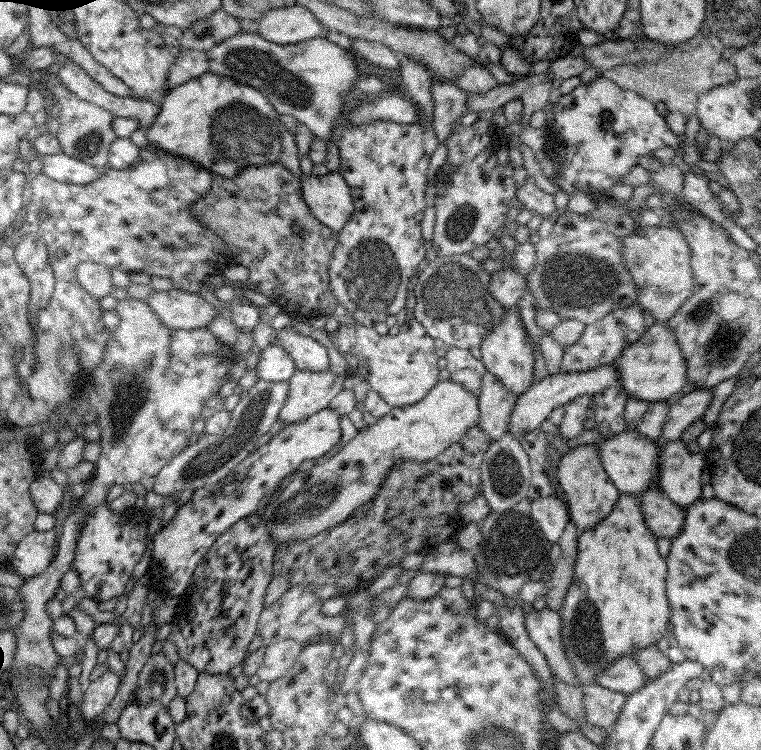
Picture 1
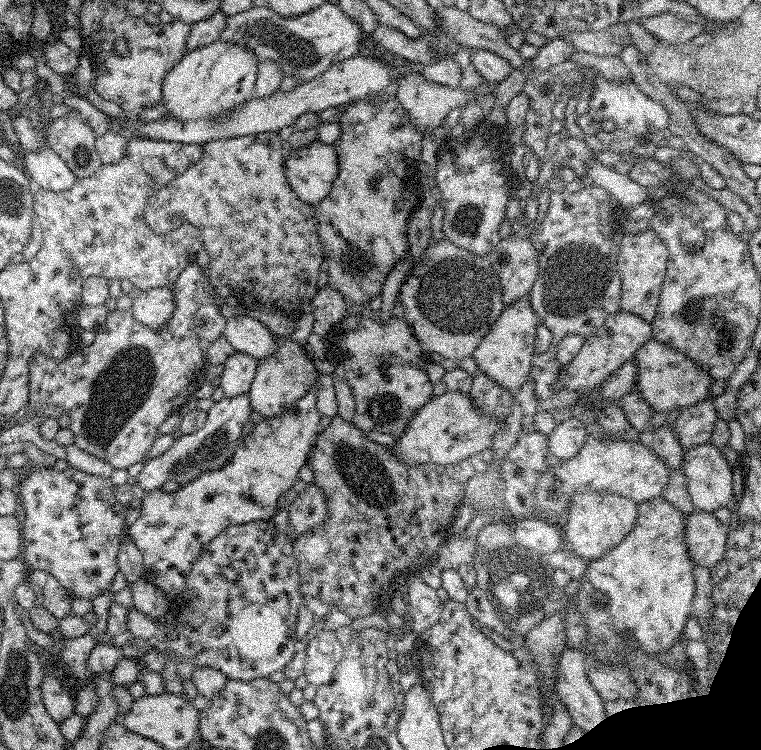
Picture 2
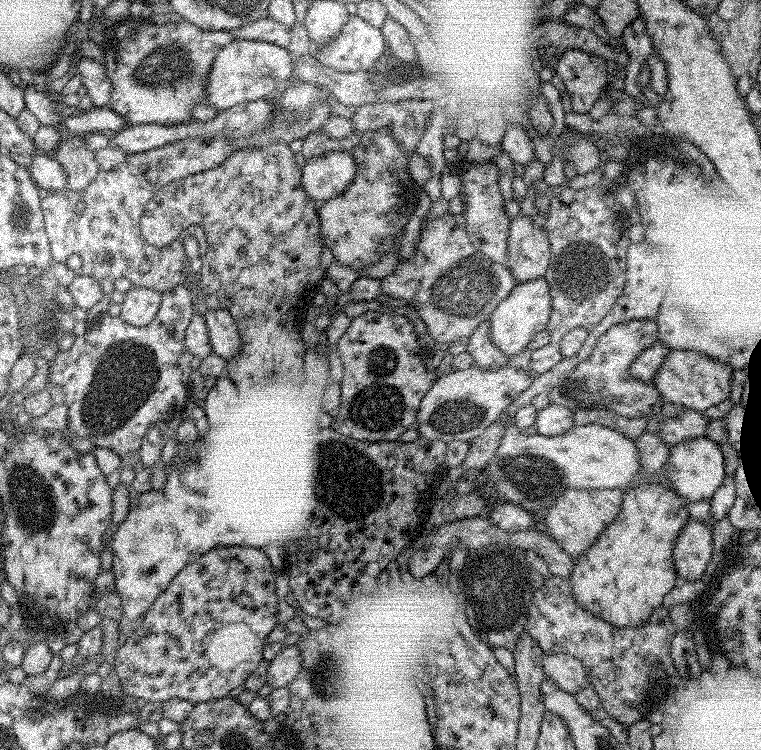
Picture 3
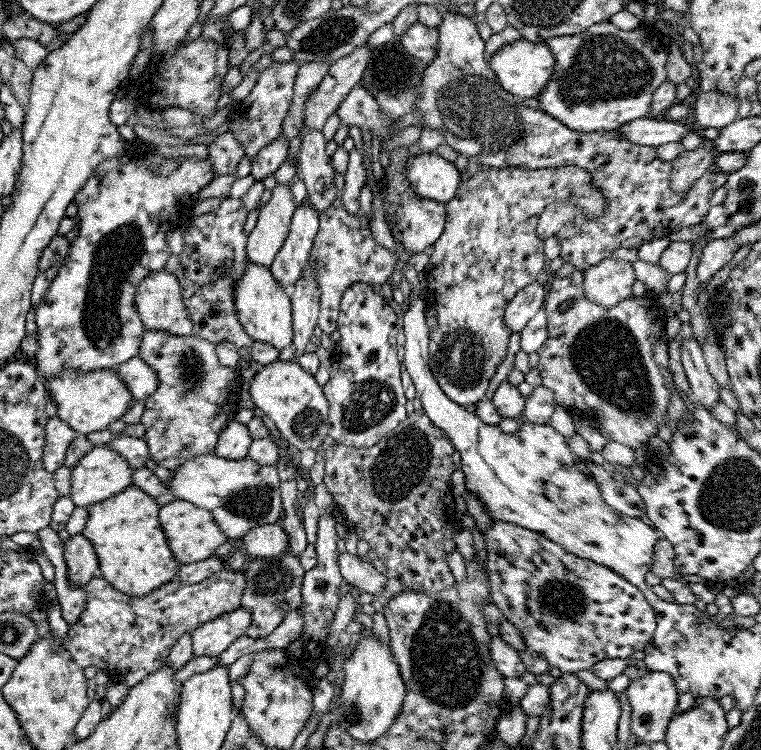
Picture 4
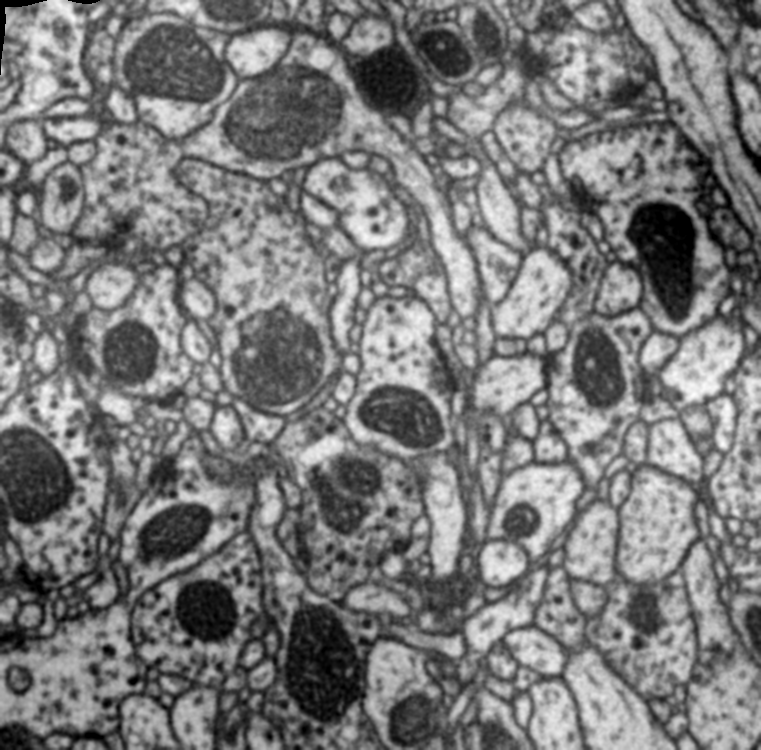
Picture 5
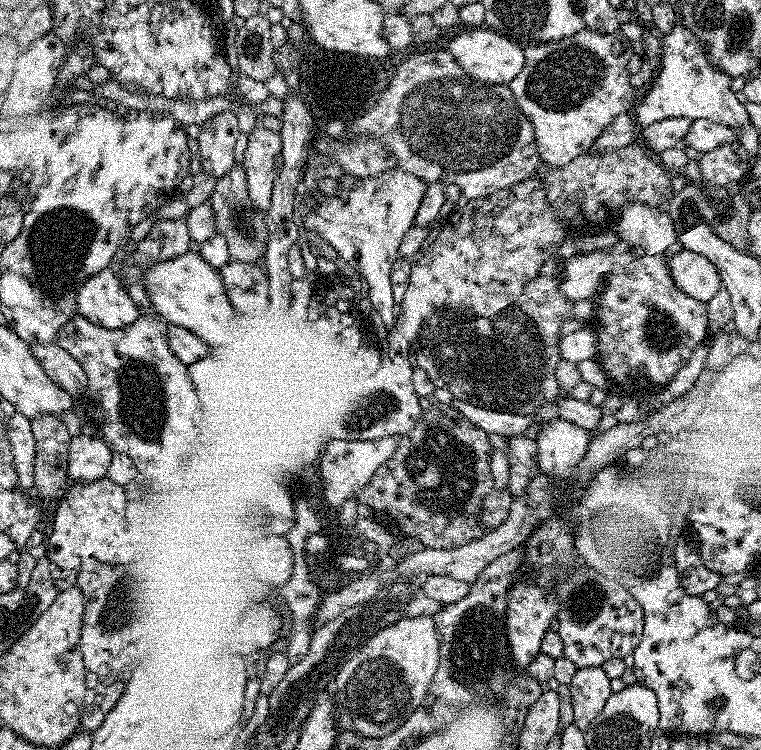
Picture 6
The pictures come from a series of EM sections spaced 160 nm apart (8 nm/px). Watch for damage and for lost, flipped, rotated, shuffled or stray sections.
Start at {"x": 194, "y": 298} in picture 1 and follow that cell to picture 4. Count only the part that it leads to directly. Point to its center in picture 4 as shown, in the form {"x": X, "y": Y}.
{"x": 609, "y": 281}

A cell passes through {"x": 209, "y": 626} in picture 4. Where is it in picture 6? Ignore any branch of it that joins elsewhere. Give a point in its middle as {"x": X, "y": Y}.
{"x": 257, "y": 629}

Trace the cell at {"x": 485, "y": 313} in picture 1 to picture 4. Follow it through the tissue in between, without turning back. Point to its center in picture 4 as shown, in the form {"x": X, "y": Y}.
{"x": 344, "y": 250}

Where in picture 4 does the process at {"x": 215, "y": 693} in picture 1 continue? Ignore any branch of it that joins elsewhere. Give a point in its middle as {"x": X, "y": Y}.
{"x": 556, "y": 743}

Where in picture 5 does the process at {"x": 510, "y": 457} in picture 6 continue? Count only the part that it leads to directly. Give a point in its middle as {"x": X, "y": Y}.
{"x": 317, "y": 703}

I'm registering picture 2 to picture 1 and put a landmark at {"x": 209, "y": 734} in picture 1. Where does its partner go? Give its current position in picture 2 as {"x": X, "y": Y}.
{"x": 255, "y": 733}

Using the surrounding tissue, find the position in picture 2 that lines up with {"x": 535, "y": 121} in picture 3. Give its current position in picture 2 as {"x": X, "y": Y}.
{"x": 535, "y": 119}

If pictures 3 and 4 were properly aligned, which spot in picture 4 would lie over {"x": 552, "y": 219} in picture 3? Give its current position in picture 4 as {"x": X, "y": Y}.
{"x": 245, "y": 219}

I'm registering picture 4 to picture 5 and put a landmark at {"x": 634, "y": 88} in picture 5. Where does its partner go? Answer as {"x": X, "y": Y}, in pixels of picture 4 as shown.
{"x": 134, "y": 105}

